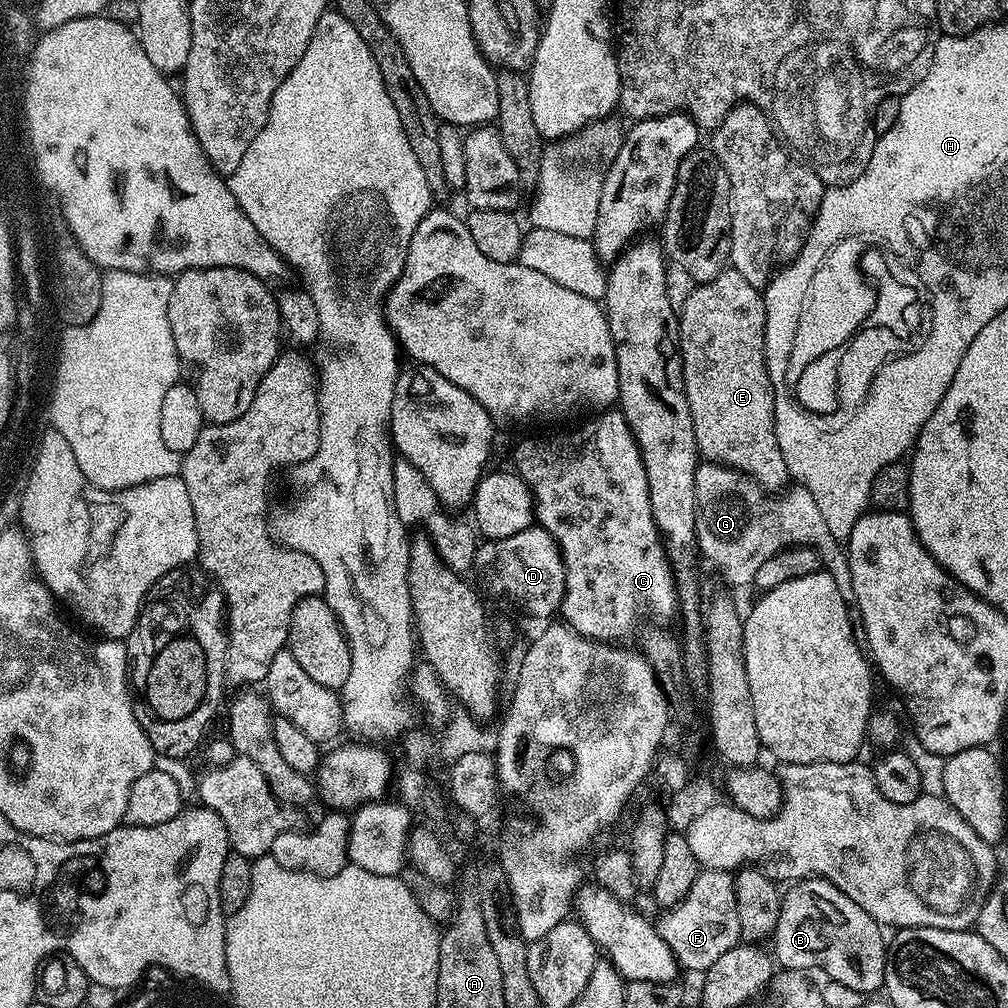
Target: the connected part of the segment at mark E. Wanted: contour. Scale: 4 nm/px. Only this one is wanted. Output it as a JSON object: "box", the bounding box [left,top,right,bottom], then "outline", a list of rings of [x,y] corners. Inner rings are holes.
{"box":[678,266,790,490],"outline":[[[728,266],[718,274],[718,278],[697,284],[690,298],[686,298],[686,302],[679,308],[678,315],[684,389],[690,402],[690,418],[694,422],[694,438],[699,455],[705,461],[739,470],[765,490],[783,489],[790,477],[782,458],[782,450],[778,450],[774,390],[764,357],[766,310],[761,289],[746,282],[746,278],[742,278],[736,268]]]}

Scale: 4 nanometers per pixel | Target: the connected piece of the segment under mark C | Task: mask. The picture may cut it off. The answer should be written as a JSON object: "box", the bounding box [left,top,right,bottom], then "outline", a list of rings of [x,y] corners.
{"box":[514,410,677,642],"outline":[[[619,410],[593,416],[589,424],[573,432],[522,441],[516,448],[514,470],[532,491],[535,523],[552,535],[564,560],[565,596],[558,611],[563,623],[589,640],[624,642],[632,632],[636,612],[649,612],[656,622],[668,622],[677,615],[676,578],[651,514],[643,458],[626,418]]]}

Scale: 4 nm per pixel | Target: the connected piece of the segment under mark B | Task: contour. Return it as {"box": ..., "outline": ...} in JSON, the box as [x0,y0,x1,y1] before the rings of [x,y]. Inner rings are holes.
{"box":[770,878,886,994],"outline":[[[809,878],[793,883],[789,892],[783,893],[780,902],[780,913],[776,919],[776,928],[772,931],[770,937],[771,955],[774,957],[775,963],[786,970],[803,970],[802,968],[821,968],[825,972],[825,977],[834,982],[842,982],[842,986],[850,986],[850,990],[858,990],[861,994],[876,994],[884,987],[884,958],[886,955],[886,936],[883,936],[882,926],[874,918],[870,918],[870,914],[866,914],[866,910],[862,910],[862,906],[858,906],[858,902],[854,902],[854,898],[850,898],[842,890],[838,890],[838,886],[834,886],[830,881],[823,878]]]}

